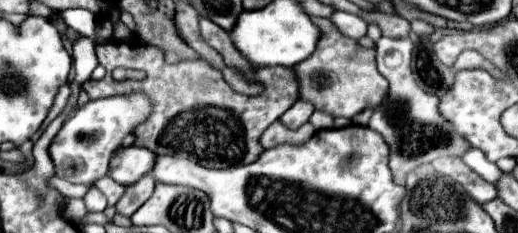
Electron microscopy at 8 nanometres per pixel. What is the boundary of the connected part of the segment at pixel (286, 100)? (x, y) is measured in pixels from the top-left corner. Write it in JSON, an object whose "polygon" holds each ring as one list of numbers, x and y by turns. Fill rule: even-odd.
{"polygon":[[108,41,96,45,96,55,100,65,106,69,106,77,100,81,82,83,82,89,90,99,144,93,154,107,170,107,154,109,152,115,132,131,136,137,134,143,138,147,146,147,156,155,186,157,212,169,226,169,256,161,264,151,258,143,262,131,278,121,278,117,298,99,298,81,290,67,260,69,252,77,260,81,264,91,260,95,240,95,206,59,190,59,178,61,174,65,164,65,164,51,160,51,160,47,126,41],[116,67,140,69,146,73,146,77,142,81,116,83,110,77,112,69]]}

